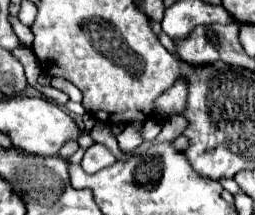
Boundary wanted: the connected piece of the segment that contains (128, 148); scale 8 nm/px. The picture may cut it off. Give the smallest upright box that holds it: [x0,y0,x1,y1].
[116,122,144,152]

